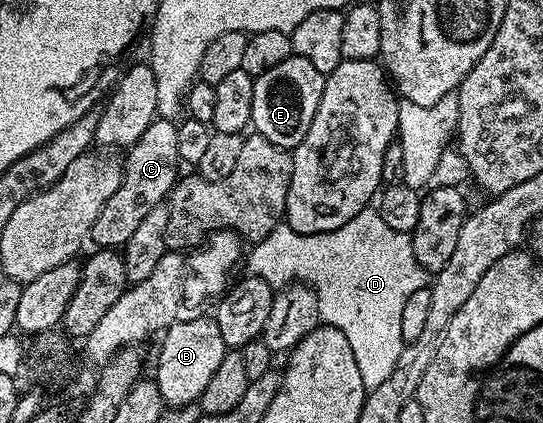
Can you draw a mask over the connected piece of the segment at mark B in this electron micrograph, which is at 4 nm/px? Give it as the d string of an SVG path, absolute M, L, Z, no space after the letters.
M201 315L187 322L174 323L161 334L160 340L158 370L152 377L158 382L163 402L170 407L195 404L228 352L217 320Z

